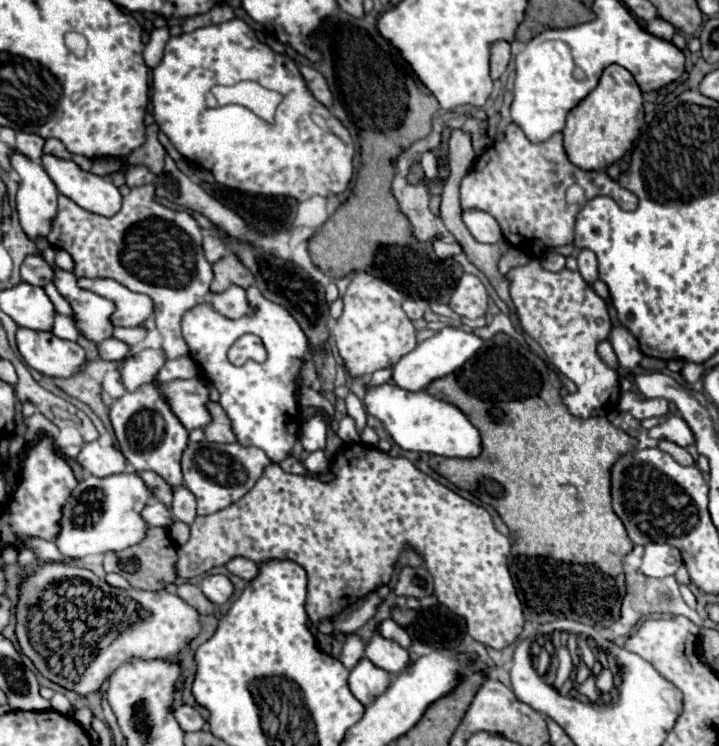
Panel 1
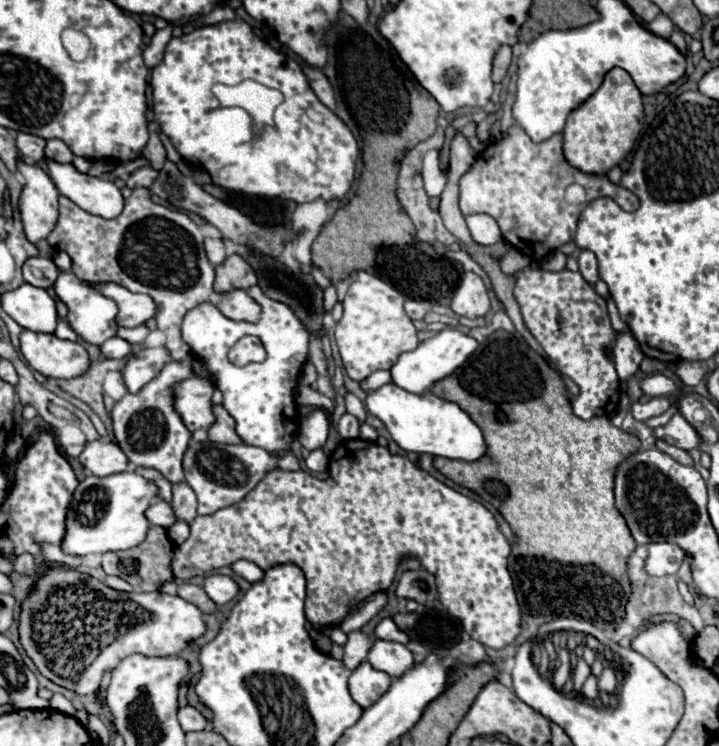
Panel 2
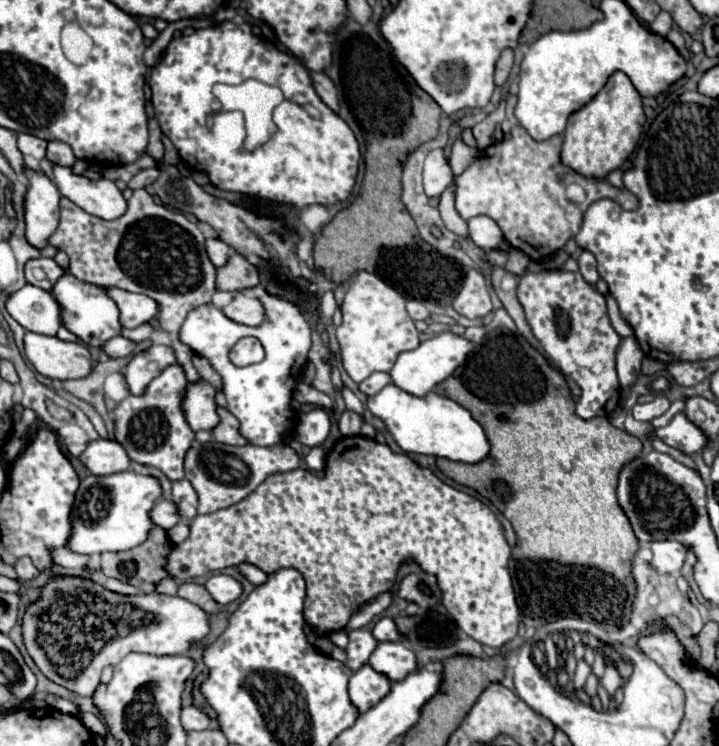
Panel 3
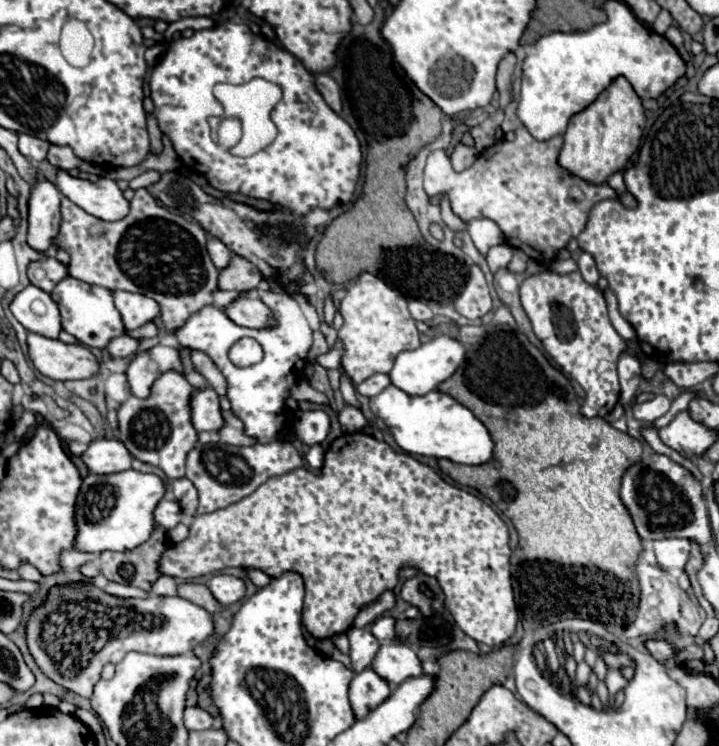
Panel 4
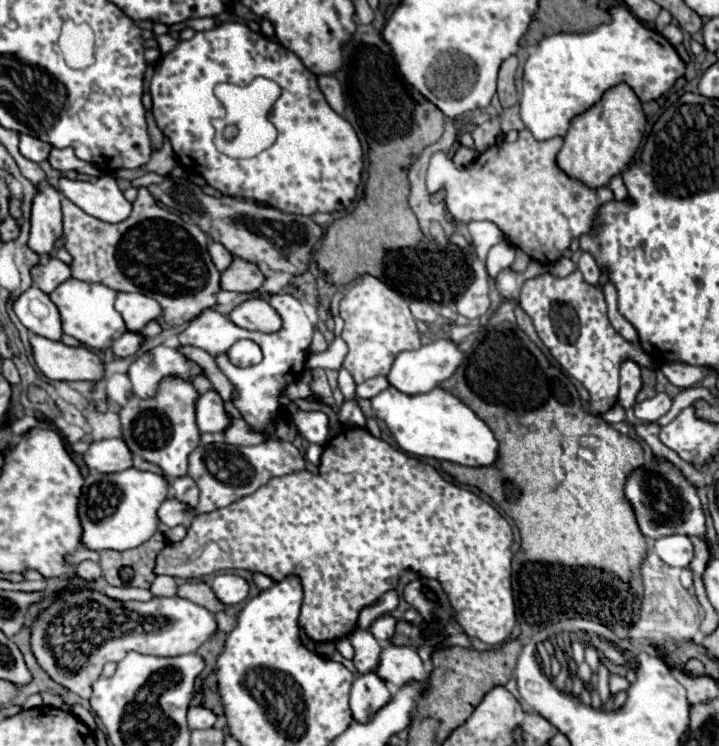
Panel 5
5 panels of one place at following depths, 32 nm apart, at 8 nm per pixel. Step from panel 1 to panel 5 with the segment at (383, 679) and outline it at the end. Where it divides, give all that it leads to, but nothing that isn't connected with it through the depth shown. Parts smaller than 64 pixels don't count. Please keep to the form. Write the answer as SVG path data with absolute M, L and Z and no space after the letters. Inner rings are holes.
M362 674L354 680L350 690L350 710L356 722L366 724L380 708L384 708L392 700L390 690L378 674Z

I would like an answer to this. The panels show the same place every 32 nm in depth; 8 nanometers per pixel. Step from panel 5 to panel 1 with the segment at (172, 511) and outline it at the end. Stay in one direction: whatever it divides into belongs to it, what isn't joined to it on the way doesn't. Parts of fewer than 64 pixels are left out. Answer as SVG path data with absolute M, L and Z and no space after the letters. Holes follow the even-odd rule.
M150 500L150 504L144 508L142 512L144 520L148 522L148 526L162 526L168 528L174 520L172 520L172 510L166 508L166 504L162 504L160 500Z

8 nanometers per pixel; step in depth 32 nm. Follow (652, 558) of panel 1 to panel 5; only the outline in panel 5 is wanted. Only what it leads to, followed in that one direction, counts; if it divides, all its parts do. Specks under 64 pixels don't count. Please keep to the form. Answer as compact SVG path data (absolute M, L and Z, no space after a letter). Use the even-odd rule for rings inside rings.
M670 534L662 536L654 542L656 554L672 568L684 568L694 558L694 546L688 536L682 534Z

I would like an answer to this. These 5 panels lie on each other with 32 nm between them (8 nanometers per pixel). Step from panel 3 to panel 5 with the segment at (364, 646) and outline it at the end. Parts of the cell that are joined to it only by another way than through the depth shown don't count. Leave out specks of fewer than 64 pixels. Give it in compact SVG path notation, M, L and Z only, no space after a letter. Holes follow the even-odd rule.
M356 630L352 632L352 636L348 636L356 656L354 656L354 666L360 674L368 674L368 672L376 672L380 666L380 652L382 646L376 638L372 638L372 634L368 630Z

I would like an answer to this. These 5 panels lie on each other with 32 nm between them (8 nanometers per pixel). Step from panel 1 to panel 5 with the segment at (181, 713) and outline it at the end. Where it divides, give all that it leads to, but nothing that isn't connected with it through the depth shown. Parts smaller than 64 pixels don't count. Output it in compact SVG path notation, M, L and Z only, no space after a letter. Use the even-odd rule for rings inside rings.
M204 706L200 708L190 708L188 710L188 726L192 730L198 730L198 728L212 728L216 722L216 714Z

